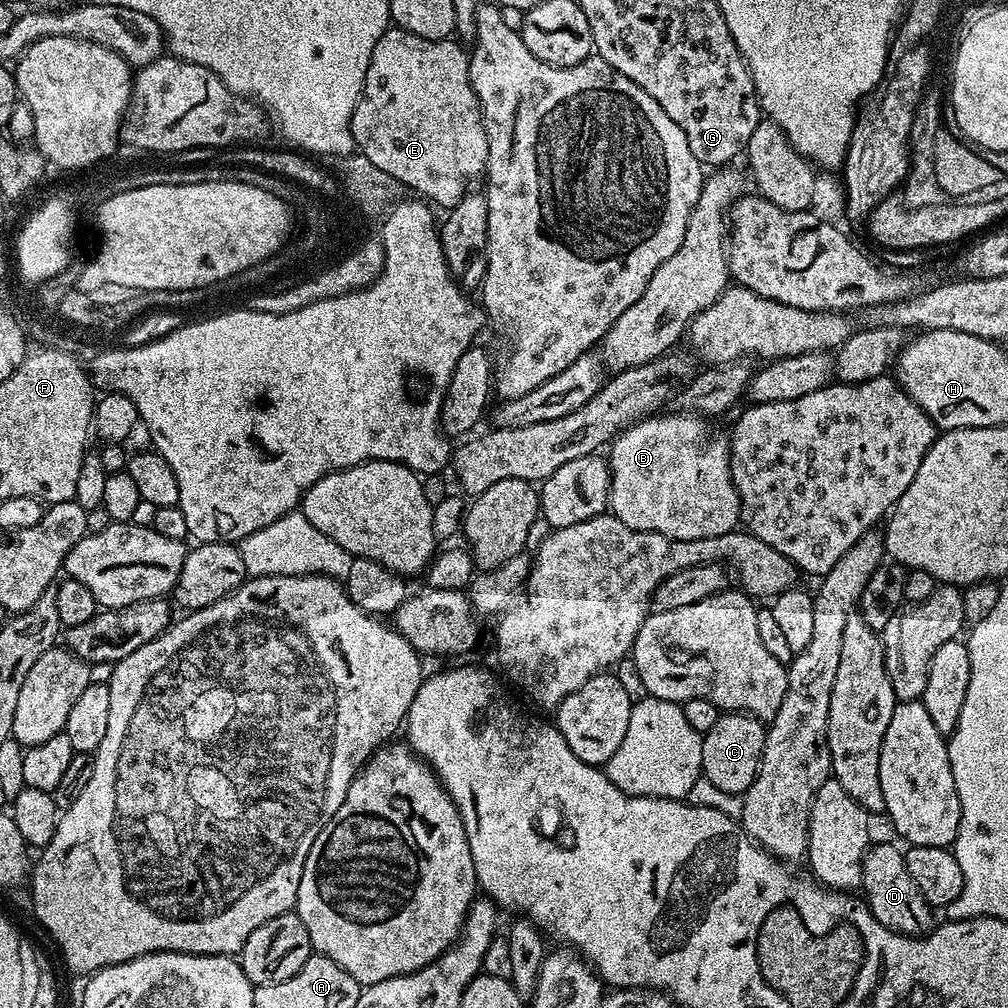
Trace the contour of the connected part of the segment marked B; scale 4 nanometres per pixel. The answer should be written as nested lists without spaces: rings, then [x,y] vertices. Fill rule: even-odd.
[[[672,410],[669,416],[662,415],[664,414],[652,414],[647,418],[639,419],[635,423],[629,424],[611,441],[610,449],[612,448],[612,453],[607,453],[606,456],[608,467],[612,470],[612,489],[610,490],[610,498],[608,499],[611,515],[616,516],[622,522],[626,522],[626,526],[630,526],[634,530],[662,534],[666,538],[674,538],[675,540],[714,538],[718,534],[726,534],[733,531],[741,523],[740,499],[738,498],[738,490],[734,486],[732,475],[730,474],[728,440],[720,436],[712,436],[708,440],[709,421],[695,414],[689,414],[683,410]]]

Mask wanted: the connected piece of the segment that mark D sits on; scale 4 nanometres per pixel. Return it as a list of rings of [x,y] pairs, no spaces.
[[[873,843],[864,855],[863,866],[862,892],[865,892],[863,895],[874,918],[878,918],[878,922],[882,922],[882,926],[886,926],[891,932],[903,936],[919,938],[928,935],[934,927],[934,909],[926,902],[926,898],[922,898],[922,890],[918,890],[914,878],[910,878],[906,871],[904,852],[892,844]]]

